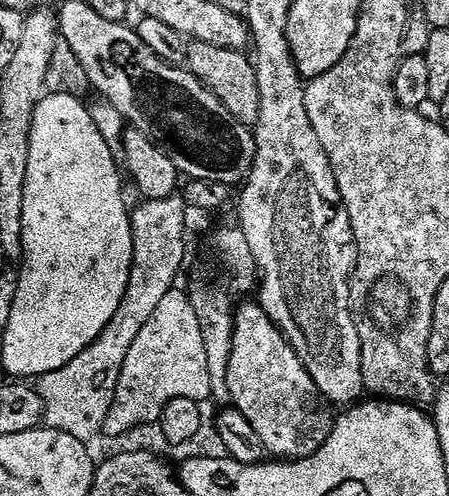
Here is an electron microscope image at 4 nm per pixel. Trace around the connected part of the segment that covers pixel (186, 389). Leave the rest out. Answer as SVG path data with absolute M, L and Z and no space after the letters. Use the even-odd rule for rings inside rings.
M175 286L168 294L164 294L160 306L152 310L152 318L144 322L144 330L136 334L136 342L128 350L124 358L122 373L114 391L114 401L108 410L108 416L102 427L102 432L110 436L122 436L149 420L161 421L164 406L172 402L172 398L188 398L205 402L211 399L210 375L208 374L208 354L204 351L204 336L200 334L200 318L196 318L196 310L192 310L192 302L181 287Z

